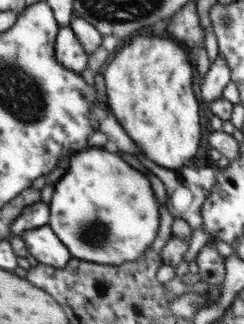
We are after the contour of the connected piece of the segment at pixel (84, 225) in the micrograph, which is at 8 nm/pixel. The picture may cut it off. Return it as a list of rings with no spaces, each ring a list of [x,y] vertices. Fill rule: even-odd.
[[[91,146],[76,151],[59,181],[48,205],[48,225],[72,258],[119,266],[138,260],[151,248],[158,237],[159,201],[149,179],[132,169],[118,153]],[[68,193],[72,193],[72,197],[68,197]]]

